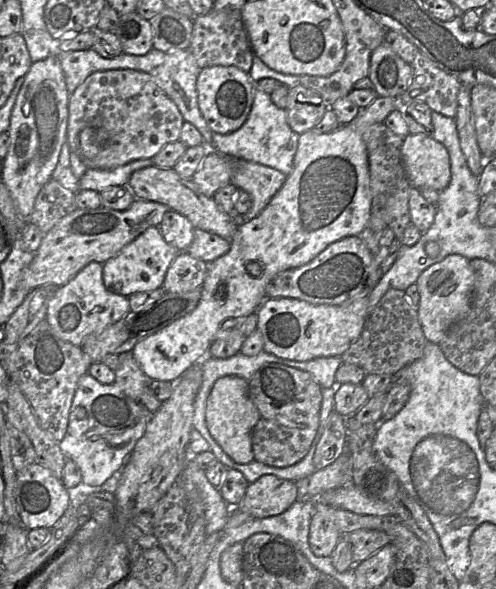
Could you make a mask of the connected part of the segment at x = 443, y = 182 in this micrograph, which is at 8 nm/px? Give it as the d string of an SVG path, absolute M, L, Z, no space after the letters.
M406 135L401 147L401 157L412 187L440 192L448 186L451 179L448 151L431 136Z

